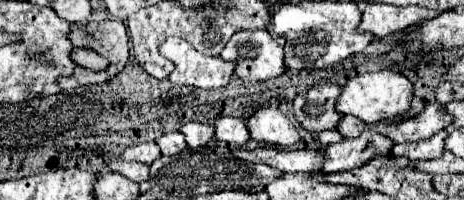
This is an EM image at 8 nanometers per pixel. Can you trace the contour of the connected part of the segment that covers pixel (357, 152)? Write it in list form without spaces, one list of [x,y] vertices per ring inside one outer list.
[[[364,130],[358,138],[344,138],[342,142],[328,146],[324,152],[322,172],[330,174],[340,170],[352,170],[374,156],[390,154],[392,146],[394,142],[386,136],[376,134],[374,130]]]

